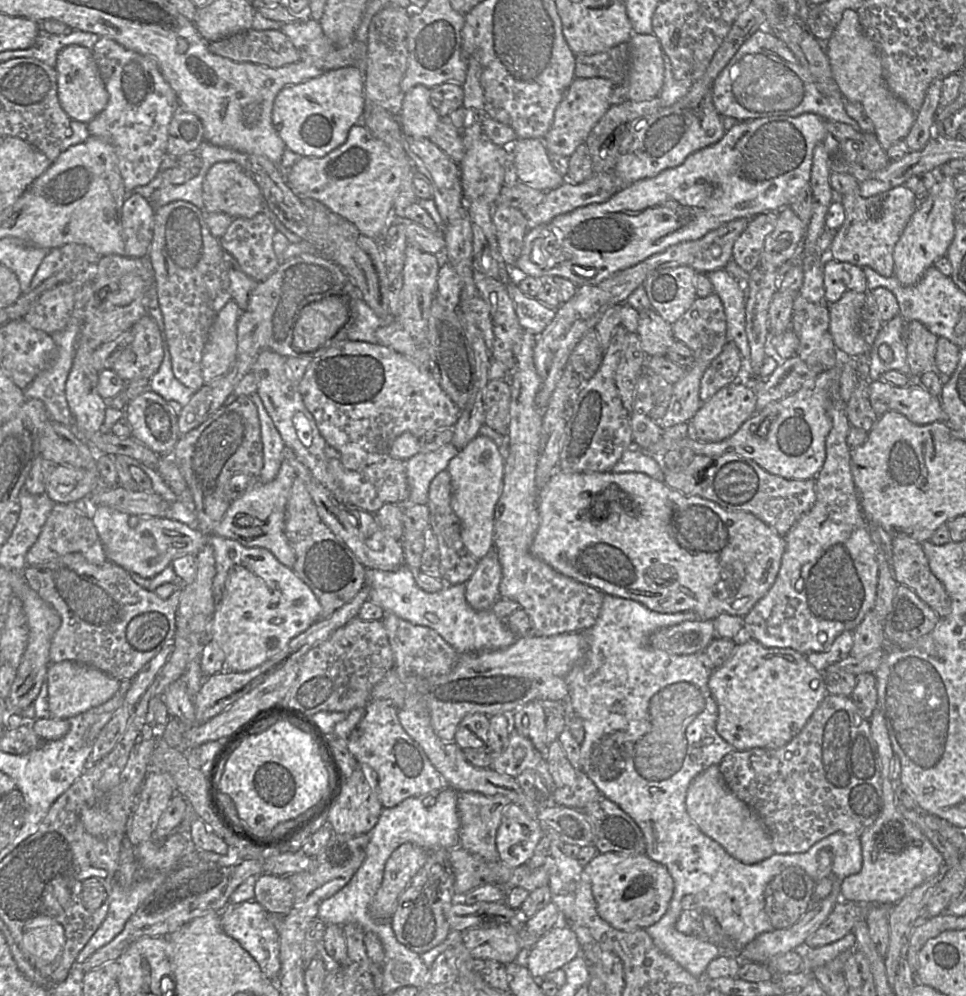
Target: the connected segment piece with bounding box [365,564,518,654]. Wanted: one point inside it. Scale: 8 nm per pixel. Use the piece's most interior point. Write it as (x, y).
(447, 611)

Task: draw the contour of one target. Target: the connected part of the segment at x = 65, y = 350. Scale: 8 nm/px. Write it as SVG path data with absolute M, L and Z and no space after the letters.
M72 315L67 326L63 330L50 335L56 344L56 359L48 369L40 372L35 379L25 389L23 389L26 398L38 399L43 402L51 420L60 422L70 428L74 428L75 419L68 406L65 387L73 366L81 327L82 321L75 315Z

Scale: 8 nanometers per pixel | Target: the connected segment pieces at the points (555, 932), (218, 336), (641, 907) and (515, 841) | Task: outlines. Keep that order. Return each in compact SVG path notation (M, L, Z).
M567 922L560 923L532 946L527 968L533 978L540 980L546 974L562 969L579 955L581 945L575 932Z
M231 299L216 316L202 357L204 383L225 374L233 364L237 351L237 321L241 312Z
M615 852L598 854L584 866L591 884L599 916L621 931L646 929L665 914L674 892L674 881L667 868L646 854L625 855Z
M510 803L502 813L501 823L496 835L496 849L499 860L508 867L516 868L527 863L534 855L535 847L544 835L544 826L532 819L517 804Z

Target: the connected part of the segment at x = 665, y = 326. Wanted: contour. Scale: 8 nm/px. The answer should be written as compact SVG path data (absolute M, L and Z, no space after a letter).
M654 309L638 311L637 334L647 357L666 356L668 348L675 340L671 325Z

